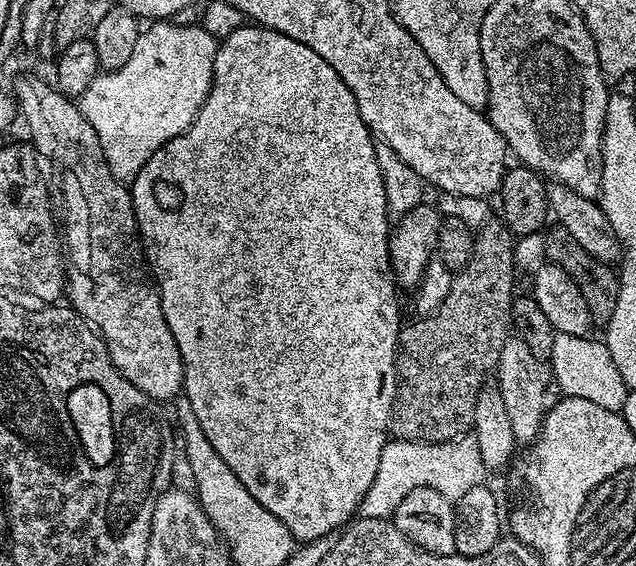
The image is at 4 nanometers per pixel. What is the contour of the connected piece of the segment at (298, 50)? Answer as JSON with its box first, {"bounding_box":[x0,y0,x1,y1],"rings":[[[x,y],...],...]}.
{"bounding_box":[129,23,401,542],"rings":[[[246,23],[239,29],[233,31],[228,37],[222,38],[218,42],[213,59],[213,79],[211,80],[211,90],[193,123],[181,135],[177,135],[169,143],[165,143],[148,159],[145,167],[130,182],[129,192],[133,211],[135,212],[135,226],[139,228],[139,236],[145,254],[145,260],[155,278],[155,284],[159,286],[161,295],[161,311],[165,315],[165,323],[169,323],[169,331],[173,331],[173,339],[177,339],[177,347],[181,351],[183,360],[183,387],[182,392],[185,394],[185,400],[193,407],[193,415],[197,415],[197,423],[201,423],[201,431],[205,431],[205,439],[213,443],[213,451],[229,463],[233,475],[241,479],[241,483],[285,527],[289,527],[292,537],[296,542],[312,541],[322,537],[331,537],[336,531],[342,530],[358,514],[359,504],[369,491],[370,484],[373,483],[374,476],[377,475],[377,463],[381,463],[381,451],[387,445],[389,440],[389,430],[391,428],[391,408],[395,402],[395,387],[397,378],[395,376],[395,348],[399,346],[399,331],[401,320],[399,321],[399,301],[395,298],[397,286],[395,283],[395,274],[391,272],[391,251],[389,248],[389,214],[387,212],[387,200],[385,199],[385,187],[381,179],[381,167],[377,163],[375,147],[377,141],[373,136],[367,124],[361,119],[361,111],[357,111],[357,99],[353,99],[353,91],[345,87],[345,83],[305,43],[297,43],[297,39],[289,39],[289,35],[281,35],[272,29],[265,29],[262,25]]]}

